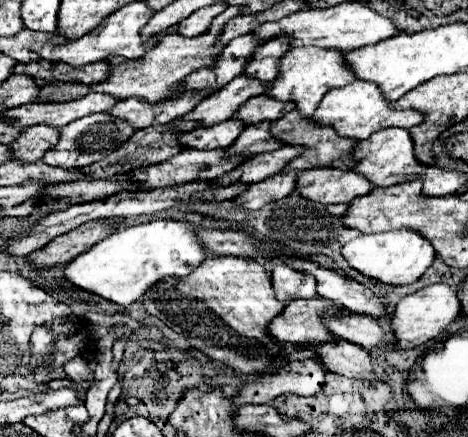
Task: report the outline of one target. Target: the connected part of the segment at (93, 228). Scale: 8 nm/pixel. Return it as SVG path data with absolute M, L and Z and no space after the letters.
M103 218L103 220L89 220L75 230L61 234L53 238L45 248L37 250L37 266L53 266L71 262L75 256L89 250L93 244L107 238L111 232L115 232L119 226L119 220L115 218Z

